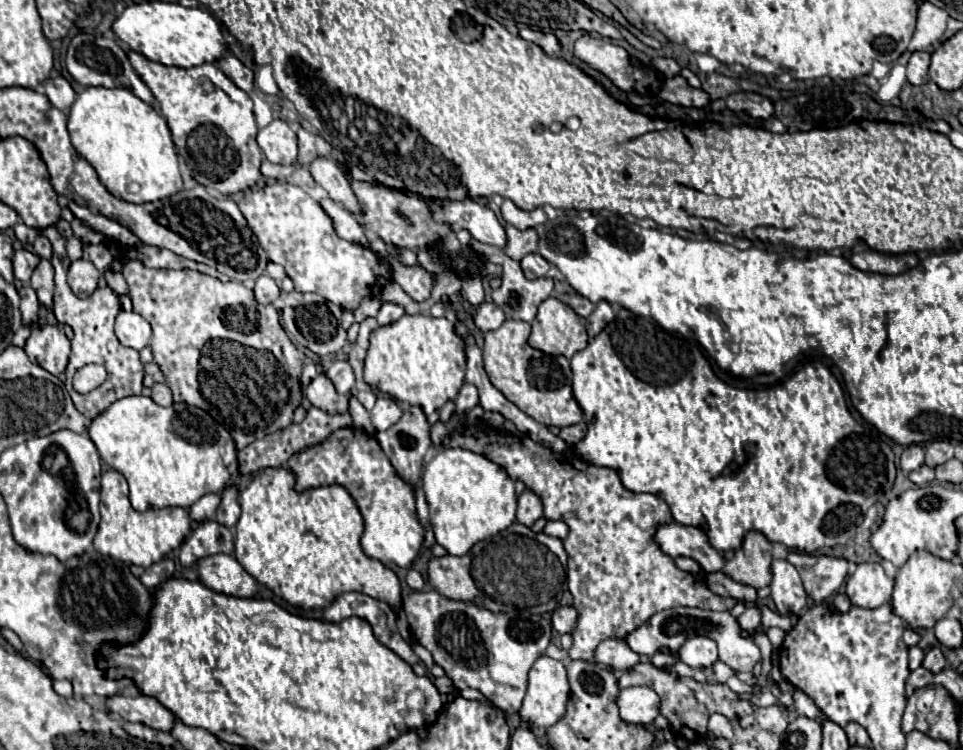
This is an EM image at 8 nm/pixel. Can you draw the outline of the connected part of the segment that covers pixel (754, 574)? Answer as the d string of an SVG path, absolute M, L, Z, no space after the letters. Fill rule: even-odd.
M758 531L746 533L742 547L734 553L730 561L724 563L722 573L730 579L750 585L754 589L766 587L772 581L772 543Z

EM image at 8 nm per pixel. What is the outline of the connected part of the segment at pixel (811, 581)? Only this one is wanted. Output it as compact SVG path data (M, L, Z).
M788 553L788 561L798 569L806 593L816 601L828 601L848 575L848 561L830 555Z

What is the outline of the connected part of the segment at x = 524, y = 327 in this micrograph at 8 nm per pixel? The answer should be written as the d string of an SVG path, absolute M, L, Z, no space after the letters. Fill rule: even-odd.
M504 321L500 329L488 331L484 335L484 369L492 385L504 393L508 401L512 401L520 411L530 415L542 425L576 425L582 421L582 409L572 397L570 381L566 379L562 367L556 359L540 355L536 349L528 345L530 323L526 321ZM536 375L536 377L534 377ZM546 375L550 375L546 381Z

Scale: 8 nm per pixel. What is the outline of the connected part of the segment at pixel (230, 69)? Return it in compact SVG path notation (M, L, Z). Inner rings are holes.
M224 55L222 59L218 59L216 65L218 65L218 67L224 71L224 75L226 75L234 85L238 85L242 91L250 93L250 91L254 89L254 73L252 73L248 67L244 67L234 55Z

